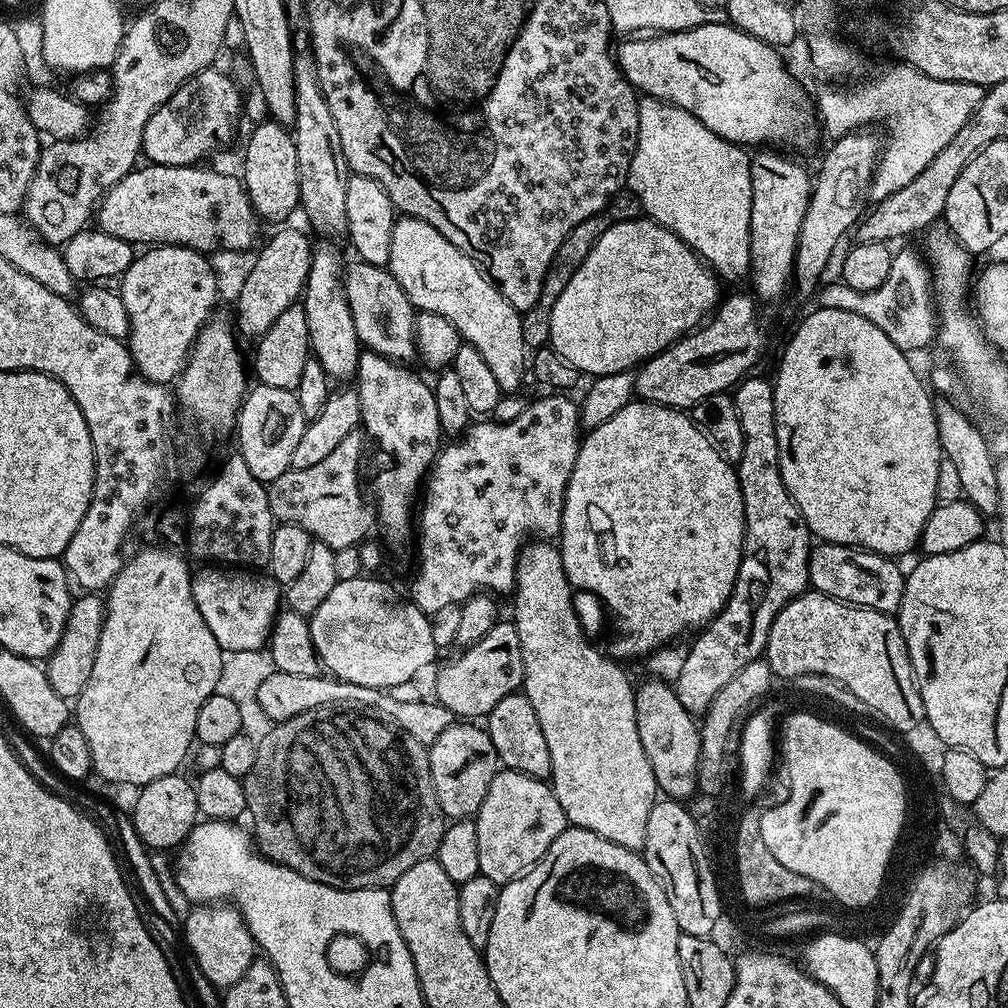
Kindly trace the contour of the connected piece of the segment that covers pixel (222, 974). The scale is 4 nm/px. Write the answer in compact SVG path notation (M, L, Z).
M209 902L193 909L182 920L182 936L183 939L188 939L187 951L213 988L232 988L234 982L238 982L242 974L246 974L254 959L254 941L247 924L244 923L244 917L228 902Z

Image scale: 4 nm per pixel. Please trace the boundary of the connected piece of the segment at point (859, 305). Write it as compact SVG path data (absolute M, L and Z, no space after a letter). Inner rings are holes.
M897 249L893 253L890 272L885 282L872 291L858 291L841 280L821 285L817 291L817 305L826 309L850 310L860 317L874 322L892 342L905 352L924 347L935 337L937 329L934 309L934 286L931 269L912 250Z

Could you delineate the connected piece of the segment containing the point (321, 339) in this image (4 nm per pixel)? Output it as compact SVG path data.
M317 243L312 249L312 261L308 271L308 281L304 284L302 307L306 314L308 342L311 355L326 370L333 381L355 377L356 367L360 361L362 345L354 330L354 318L346 298L343 275L346 271L346 260L340 257L335 243Z

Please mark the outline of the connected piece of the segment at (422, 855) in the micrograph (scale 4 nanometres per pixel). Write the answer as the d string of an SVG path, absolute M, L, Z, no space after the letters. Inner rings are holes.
M332 706L306 710L289 720L273 723L271 727L264 737L262 735L259 737L256 746L258 758L254 758L254 767L250 770L250 774L242 777L246 794L246 812L249 817L252 815L251 831L254 833L255 847L261 856L265 856L275 864L286 866L306 878L317 880L319 884L328 884L331 888L387 889L391 889L396 879L406 874L406 870L410 870L410 866L414 866L420 860L435 857L446 827L446 817L440 811L440 803L432 785L428 748L422 742L418 742L418 738L406 734L401 728L375 715L361 714L356 710L337 710Z

